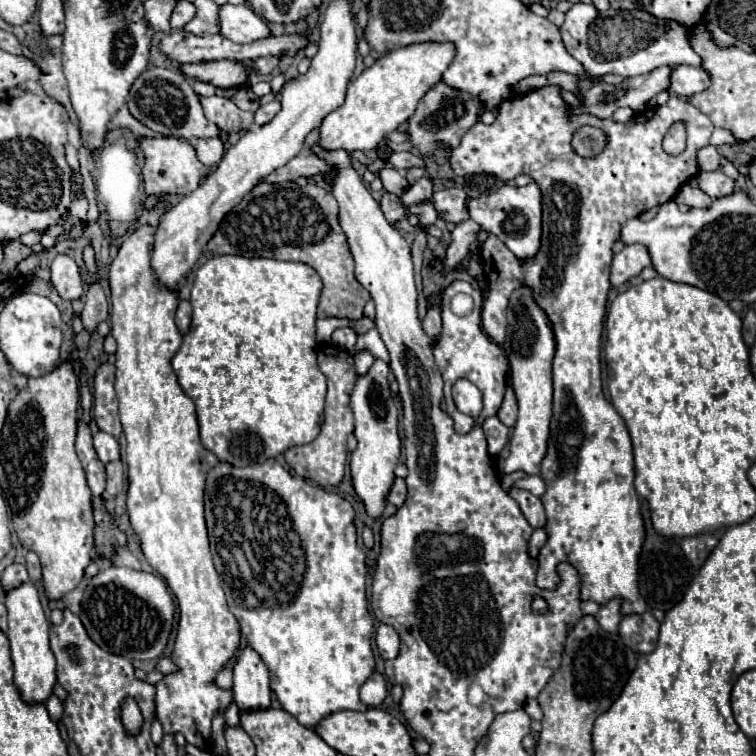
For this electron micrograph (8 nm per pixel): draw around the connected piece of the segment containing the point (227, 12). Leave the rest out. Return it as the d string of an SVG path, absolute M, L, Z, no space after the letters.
M226 3L218 9L218 17L220 17L220 35L240 45L248 45L256 39L272 35L268 23L248 5Z

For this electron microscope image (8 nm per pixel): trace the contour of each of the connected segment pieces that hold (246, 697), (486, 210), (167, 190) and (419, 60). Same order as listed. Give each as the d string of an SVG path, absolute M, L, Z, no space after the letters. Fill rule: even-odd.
M244 647L238 653L232 691L240 709L270 707L270 671L252 647Z
M532 181L524 187L510 187L502 185L500 189L470 199L468 203L470 219L476 221L484 231L494 233L500 241L506 243L506 247L518 257L518 259L528 259L534 257L538 247L540 247L540 219L542 219L542 203L540 203L540 189Z
M142 137L140 147L146 155L142 175L144 175L144 185L148 195L188 195L212 171L212 167L206 167L204 163L198 161L196 151L188 141L176 137L160 137L160 139Z
M426 41L388 51L376 59L374 65L364 69L358 79L348 83L346 101L336 111L328 113L328 117L324 117L320 125L320 147L346 151L370 151L378 147L378 143L388 133L412 117L418 101L424 97L424 93L428 93L428 89L432 89L432 85L442 79L454 55L456 47L450 41Z

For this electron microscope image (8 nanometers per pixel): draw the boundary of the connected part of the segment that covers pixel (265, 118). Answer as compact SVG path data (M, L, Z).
M274 99L272 103L262 105L262 107L256 111L256 119L254 119L254 123L256 123L258 127L260 127L260 125L266 125L268 121L272 121L272 119L276 117L278 111L280 111L280 101Z

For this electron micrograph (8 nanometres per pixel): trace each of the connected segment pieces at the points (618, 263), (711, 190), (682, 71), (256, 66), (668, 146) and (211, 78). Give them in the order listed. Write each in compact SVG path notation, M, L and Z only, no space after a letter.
M626 245L620 253L614 255L610 281L614 287L618 287L626 283L630 277L640 275L640 271L650 265L652 265L652 259L648 249L644 249L644 245Z
M716 169L716 171L700 171L696 175L696 181L698 181L698 187L704 193L708 193L712 199L730 195L734 191L734 181L730 177L726 177L720 169Z
M678 65L670 77L670 93L680 97L690 97L708 89L710 77L700 67L692 65Z
M258 57L256 61L252 61L252 69L260 75L270 75L274 71L274 67L278 67L280 57Z
M676 123L670 127L666 139L664 139L664 149L666 153L670 155L678 155L684 151L684 139L686 139L686 133L684 133L684 127L682 123Z
M210 61L210 63L196 63L196 65L182 65L182 73L188 77L196 77L200 81L208 81L214 87L238 87L246 81L246 69L232 61Z

